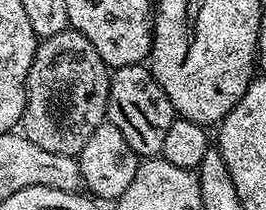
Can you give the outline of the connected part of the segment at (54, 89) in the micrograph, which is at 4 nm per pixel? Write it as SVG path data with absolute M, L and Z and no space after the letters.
M68 28L57 32L57 36L42 39L36 45L33 64L29 68L27 103L23 113L21 132L29 140L33 140L37 148L77 156L81 148L85 148L89 136L93 136L93 132L97 132L97 128L107 118L111 76L112 71L105 64L105 60L97 56L97 48L93 48L93 44L89 44L89 40L81 36L81 32Z

